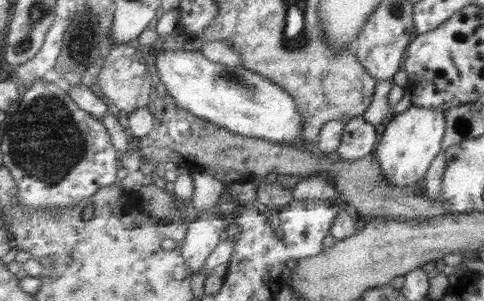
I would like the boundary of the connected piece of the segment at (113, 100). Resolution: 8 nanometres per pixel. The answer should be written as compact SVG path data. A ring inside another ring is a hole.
M120 44L104 59L100 71L99 83L104 98L120 111L131 114L134 110L149 106L152 95L152 77L148 73L148 65L142 63L140 47Z

